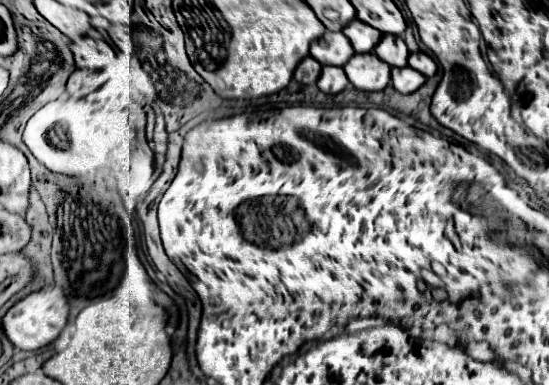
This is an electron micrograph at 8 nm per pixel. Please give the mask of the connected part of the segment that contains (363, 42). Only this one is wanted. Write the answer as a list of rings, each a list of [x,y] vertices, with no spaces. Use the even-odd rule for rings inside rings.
[[[352,19],[344,29],[344,35],[350,39],[356,53],[368,53],[374,49],[374,45],[380,41],[382,33],[358,19]]]

